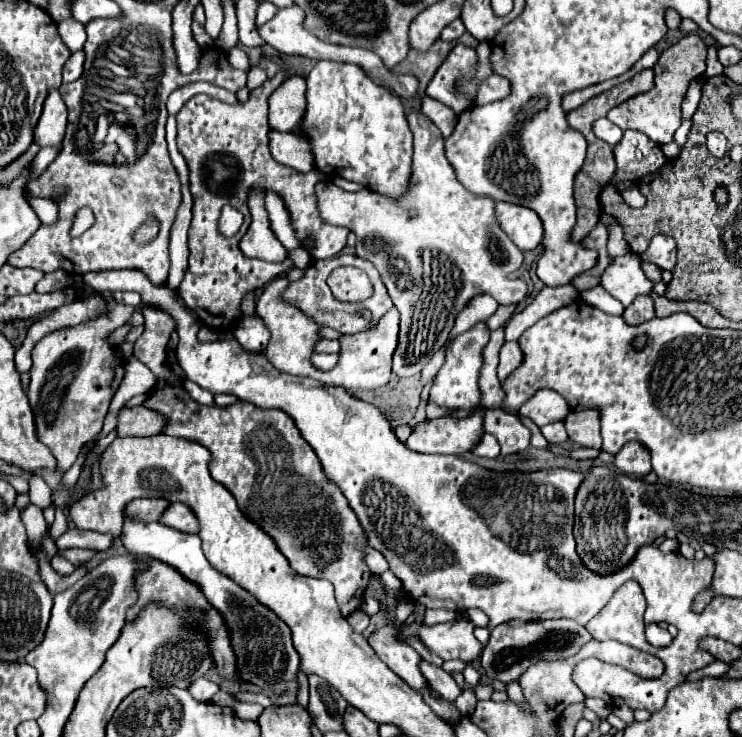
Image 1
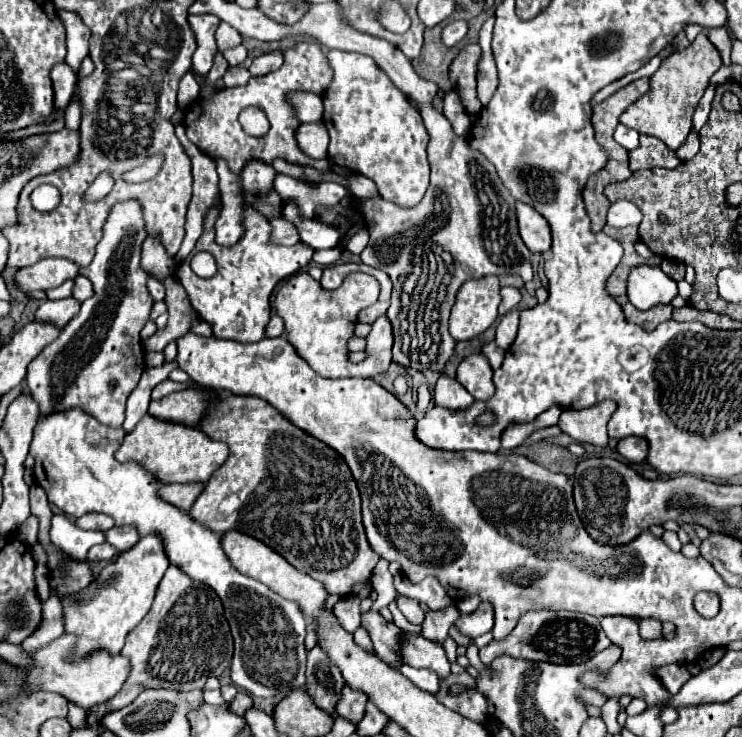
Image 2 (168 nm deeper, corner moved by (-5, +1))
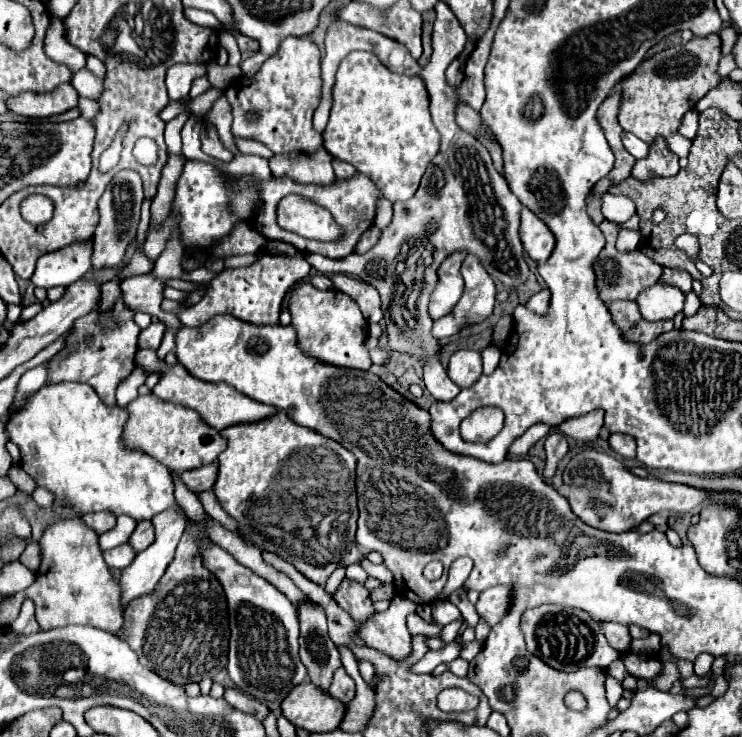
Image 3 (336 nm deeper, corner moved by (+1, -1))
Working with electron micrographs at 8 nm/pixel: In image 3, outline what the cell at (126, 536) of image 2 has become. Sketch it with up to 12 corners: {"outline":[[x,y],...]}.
{"outline":[[148,520],[136,524],[128,538],[134,552],[148,548],[154,528]]}

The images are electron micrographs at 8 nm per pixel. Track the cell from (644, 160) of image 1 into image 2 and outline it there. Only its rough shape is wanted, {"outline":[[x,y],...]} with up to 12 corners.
{"outline":[[642,136],[630,152],[630,170],[676,168],[680,158],[668,146]]}

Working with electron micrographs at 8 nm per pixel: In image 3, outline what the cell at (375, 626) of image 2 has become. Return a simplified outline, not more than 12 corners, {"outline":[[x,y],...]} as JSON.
{"outline":[[344,578],[334,600],[360,628],[376,610],[368,590]]}

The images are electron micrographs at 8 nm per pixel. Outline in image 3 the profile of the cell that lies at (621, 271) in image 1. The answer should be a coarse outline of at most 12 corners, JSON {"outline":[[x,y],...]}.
{"outline":[[656,282],[638,294],[646,320],[674,318],[684,306],[684,292]]}

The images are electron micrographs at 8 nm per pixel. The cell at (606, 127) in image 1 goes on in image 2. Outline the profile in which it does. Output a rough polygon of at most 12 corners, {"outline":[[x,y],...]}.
{"outline":[[618,126],[614,138],[626,150],[640,146],[640,134]]}

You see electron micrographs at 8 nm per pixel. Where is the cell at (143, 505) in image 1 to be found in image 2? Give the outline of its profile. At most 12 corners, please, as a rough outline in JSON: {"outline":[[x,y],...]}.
{"outline":[[164,484],[160,496],[190,510],[204,484]]}

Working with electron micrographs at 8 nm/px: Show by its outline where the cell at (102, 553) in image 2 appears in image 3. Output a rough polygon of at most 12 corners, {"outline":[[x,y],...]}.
{"outline":[[128,544],[104,550],[110,568],[126,568],[136,554]]}

